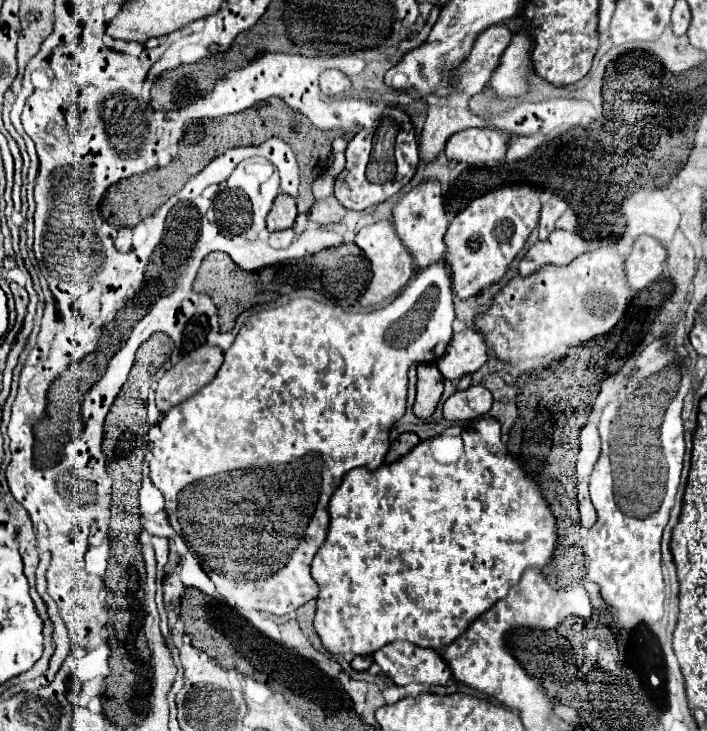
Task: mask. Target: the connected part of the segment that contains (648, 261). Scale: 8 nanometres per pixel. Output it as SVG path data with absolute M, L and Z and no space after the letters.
M640 236L626 260L626 278L630 286L642 286L646 280L656 280L666 262L666 248L652 236Z

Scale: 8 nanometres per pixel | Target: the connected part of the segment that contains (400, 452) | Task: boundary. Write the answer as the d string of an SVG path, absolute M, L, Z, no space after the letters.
M412 432L402 434L400 438L396 438L396 440L392 442L392 446L390 446L388 454L386 454L386 462L390 464L390 462L396 462L398 458L406 456L406 454L408 454L408 452L418 444L418 442L420 442L420 440L418 440L416 434L412 434Z

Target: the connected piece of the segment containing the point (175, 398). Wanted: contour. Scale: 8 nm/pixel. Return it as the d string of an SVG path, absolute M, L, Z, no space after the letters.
M200 346L198 350L180 358L156 386L156 406L168 412L172 406L194 396L206 386L222 366L222 350L218 346Z

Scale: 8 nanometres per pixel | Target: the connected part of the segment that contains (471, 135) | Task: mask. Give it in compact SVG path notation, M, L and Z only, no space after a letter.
M470 128L454 134L446 144L446 156L454 162L466 162L470 166L502 161L506 156L510 136L500 134L494 128Z

